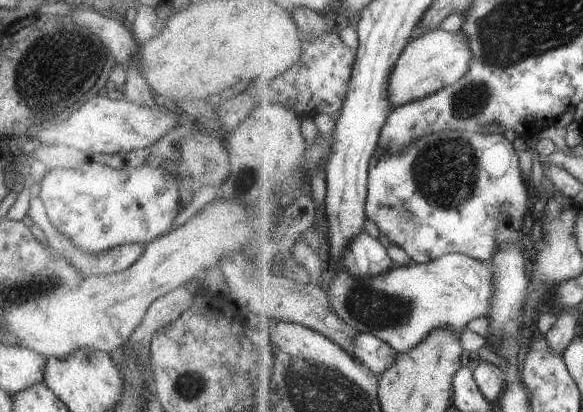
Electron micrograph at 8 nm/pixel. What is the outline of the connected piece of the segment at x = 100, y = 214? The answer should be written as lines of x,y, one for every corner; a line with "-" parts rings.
82,162
78,168
52,168
44,173
39,197
50,222
89,253
136,240
154,240
170,232
172,221
182,210
178,184
163,166
124,166
119,169
96,162

